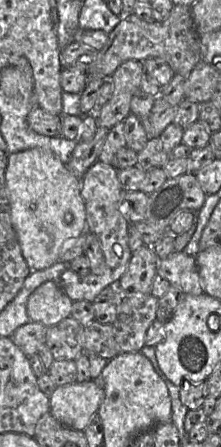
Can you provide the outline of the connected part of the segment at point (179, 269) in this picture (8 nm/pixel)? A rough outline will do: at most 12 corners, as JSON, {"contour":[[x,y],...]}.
{"contour":[[172,252],[157,274],[184,294],[204,293],[195,256]]}

